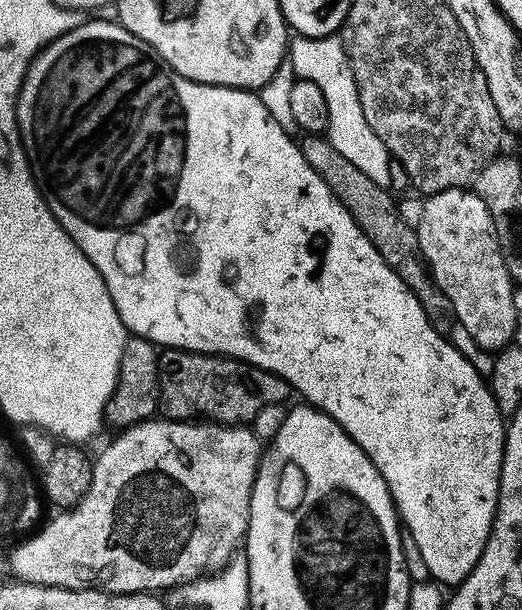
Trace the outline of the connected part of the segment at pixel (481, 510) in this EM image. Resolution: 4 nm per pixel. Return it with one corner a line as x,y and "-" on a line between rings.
87,20
84,24
72,28
72,32
62,34
54,42
49,42
47,46
41,47
37,56
30,61
30,67
22,81
22,91
18,93
18,105
16,107
18,135
21,136
22,147
27,158
30,159
30,171
33,172
34,180
42,191
42,199
46,201
52,216
56,216
56,220
62,225
64,232
79,246
80,252
84,252
84,256
99,270
99,274
107,286
107,291
111,294
116,312
119,313
119,318
129,333
140,338
147,338
162,348
193,350
195,354
213,354
224,358
237,358
249,366
259,366
262,370
272,372
277,378
283,378
290,385
291,391
298,393
299,390
306,397
303,399
315,410
320,410
329,418
334,419
350,435
352,441
373,460
374,466
381,472
382,478
386,481
386,487
390,489
390,497
394,500
394,508
400,515
400,522
405,533
410,534
412,540
416,540
416,548
420,548
420,552
424,556
424,564
428,564
431,579
439,584
463,582
480,560
482,549
486,547
486,541
490,535
490,529
494,526
494,514
498,510
498,483
502,476
502,451
506,441
503,411
499,410
498,403
494,401
487,379
483,375
482,378
478,375
477,368
452,343
442,339
445,337
434,329
418,297
406,287
404,280
400,280
400,276
396,276
396,272
392,272
392,268
388,268
388,264
382,259
380,252
376,252
376,248
372,248
368,236
364,236
364,232
360,232
356,220
352,220
352,216
348,216
344,204
340,204
340,200
336,200
336,196
332,196
328,184
324,184
324,180
320,180
320,176
316,176
313,168
306,163
302,155
301,145
297,141
293,142
286,135
285,128
270,115
269,108
258,97
257,93
249,90
235,90
232,86
205,86
203,82
188,80
168,66
163,58
159,58
147,42
141,42
135,34
128,32
128,28
124,28
121,22
117,20
111,20
111,22

